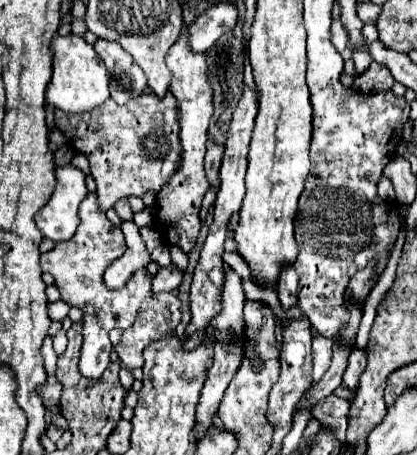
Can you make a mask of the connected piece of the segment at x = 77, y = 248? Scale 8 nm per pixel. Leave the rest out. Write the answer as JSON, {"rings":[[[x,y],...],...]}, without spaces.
{"rings":[[[87,195],[85,201],[79,205],[79,227],[69,241],[57,243],[49,253],[41,255],[41,269],[55,277],[55,285],[59,287],[61,299],[69,307],[79,307],[83,313],[83,343],[81,347],[81,361],[79,371],[89,379],[99,379],[109,365],[111,329],[127,329],[133,325],[139,305],[151,293],[153,275],[147,269],[137,269],[127,285],[119,289],[107,289],[103,283],[103,273],[111,265],[111,261],[119,259],[127,245],[121,233],[121,227],[113,225],[105,213],[97,209],[97,197]]]}

